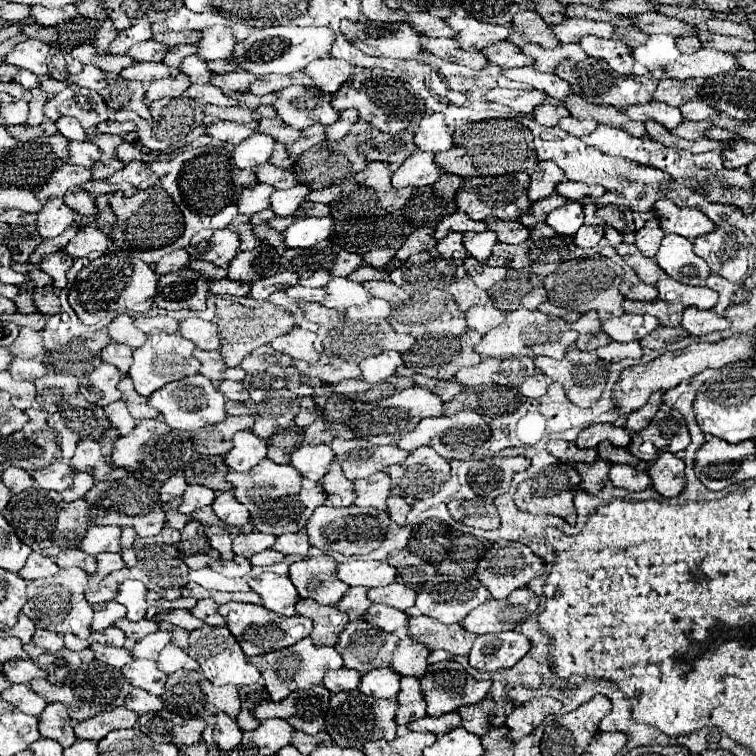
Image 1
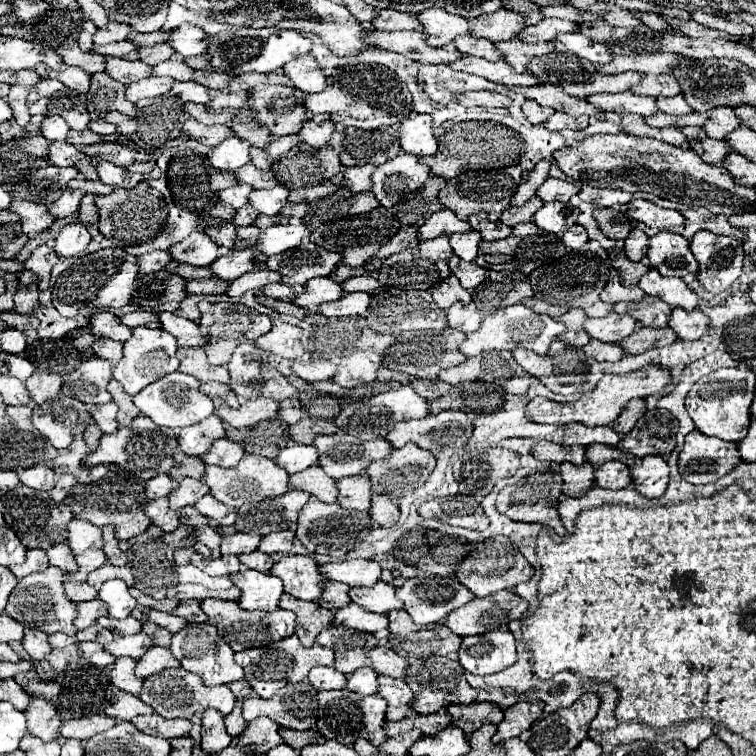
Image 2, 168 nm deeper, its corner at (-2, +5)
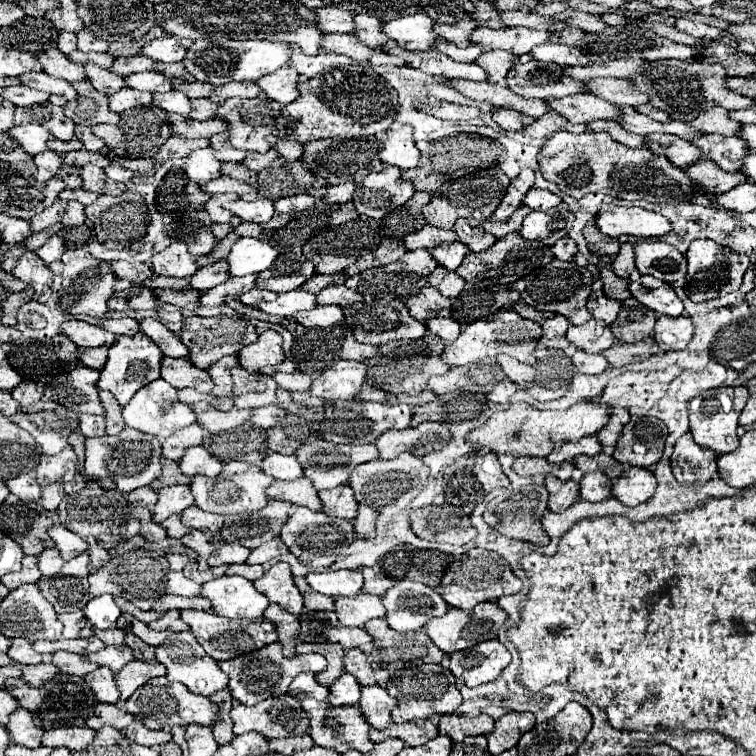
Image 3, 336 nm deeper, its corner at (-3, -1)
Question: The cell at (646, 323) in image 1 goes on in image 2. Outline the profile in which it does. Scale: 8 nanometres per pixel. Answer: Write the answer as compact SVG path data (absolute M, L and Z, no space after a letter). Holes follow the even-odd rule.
M610 312L604 318L588 318L584 330L602 342L620 342L630 336L638 326L638 320L630 314L616 314Z

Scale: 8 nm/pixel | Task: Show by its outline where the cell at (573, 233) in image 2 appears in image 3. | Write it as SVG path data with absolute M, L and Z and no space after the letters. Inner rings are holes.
M567 236L567 238L561 238L553 248L551 248L551 254L555 254L557 260L571 260L577 252L577 246L575 242Z

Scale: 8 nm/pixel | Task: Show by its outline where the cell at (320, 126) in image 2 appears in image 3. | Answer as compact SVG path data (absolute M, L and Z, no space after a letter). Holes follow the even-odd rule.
M291 140L277 142L273 148L277 150L277 154L279 154L285 162L293 162L293 160L297 160L297 158L301 156L301 150L303 150L303 146L301 146L299 142L291 142Z

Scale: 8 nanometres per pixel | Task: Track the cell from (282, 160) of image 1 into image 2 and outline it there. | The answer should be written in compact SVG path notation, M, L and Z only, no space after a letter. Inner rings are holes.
M252 148L252 162L262 168L262 170L268 170L274 162L274 158L266 152L266 150L260 150L260 148Z

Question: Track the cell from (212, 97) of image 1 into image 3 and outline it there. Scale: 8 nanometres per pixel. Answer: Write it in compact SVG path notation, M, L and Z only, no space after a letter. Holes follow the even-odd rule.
M171 90L165 94L153 94L153 104L161 110L167 110L167 112L177 112L177 114L191 112L191 100L179 90Z

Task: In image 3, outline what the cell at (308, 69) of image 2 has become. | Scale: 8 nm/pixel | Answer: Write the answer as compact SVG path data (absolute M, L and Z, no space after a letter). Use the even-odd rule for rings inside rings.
M283 66L277 72L259 78L257 86L263 92L263 96L267 96L269 100L275 100L279 104L289 104L299 96L299 90L295 88L297 72L289 66Z

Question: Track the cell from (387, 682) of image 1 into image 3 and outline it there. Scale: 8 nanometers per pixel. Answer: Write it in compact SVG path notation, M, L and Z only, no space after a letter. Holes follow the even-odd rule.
M345 672L329 686L327 702L331 702L331 706L355 706L359 702L359 694L359 682L355 682L355 678L351 678L351 674Z

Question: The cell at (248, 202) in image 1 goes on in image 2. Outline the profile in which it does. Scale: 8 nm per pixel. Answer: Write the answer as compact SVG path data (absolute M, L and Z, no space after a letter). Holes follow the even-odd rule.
M236 184L236 186L230 186L230 188L222 190L220 192L220 200L226 202L226 204L230 204L230 206L234 206L238 210L238 208L242 208L242 206L248 204L250 192L252 192L252 188L248 184Z

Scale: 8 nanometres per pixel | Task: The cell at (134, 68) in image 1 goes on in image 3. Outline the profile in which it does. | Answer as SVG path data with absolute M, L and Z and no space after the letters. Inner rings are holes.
M85 64L83 68L85 68L85 78L93 84L93 88L99 90L99 92L103 92L103 94L107 94L107 96L119 92L125 86L123 76L111 74L105 68L99 68L95 64Z

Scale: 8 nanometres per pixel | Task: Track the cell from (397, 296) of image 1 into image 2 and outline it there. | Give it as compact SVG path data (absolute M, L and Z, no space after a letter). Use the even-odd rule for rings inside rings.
M370 274L368 276L354 276L354 278L346 280L344 284L346 284L346 292L368 292L370 296L374 292L378 292L378 288L382 288L382 284L376 278L372 278Z

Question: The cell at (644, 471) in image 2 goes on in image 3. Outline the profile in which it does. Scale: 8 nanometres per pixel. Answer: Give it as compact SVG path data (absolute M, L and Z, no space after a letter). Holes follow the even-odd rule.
M631 466L617 478L613 480L611 494L623 504L623 506L637 506L643 504L651 498L655 492L655 476L647 468L637 468Z

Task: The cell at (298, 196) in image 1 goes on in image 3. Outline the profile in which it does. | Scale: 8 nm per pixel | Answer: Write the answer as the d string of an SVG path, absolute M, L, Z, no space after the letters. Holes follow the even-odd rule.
M257 198L253 202L235 200L235 202L223 204L223 208L227 208L233 216L237 216L241 220L249 220L249 222L257 222L257 224L269 222L271 216L275 214L273 200L267 200L267 198Z

